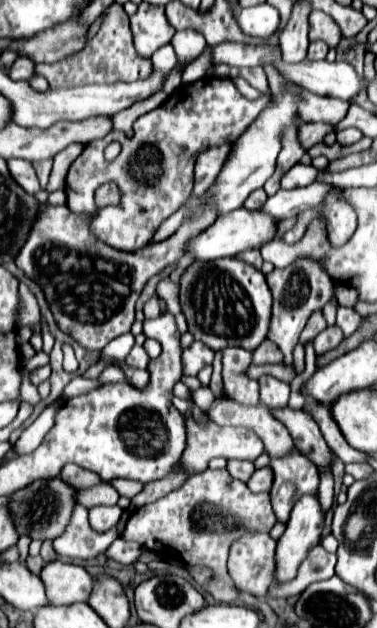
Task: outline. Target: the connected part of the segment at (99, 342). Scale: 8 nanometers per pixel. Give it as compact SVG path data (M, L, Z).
M44 204L42 212L16 256L16 266L34 280L54 314L58 328L86 350L102 350L110 340L128 334L134 324L134 304L150 276L176 264L184 256L184 242L206 230L214 218L184 218L182 226L166 240L146 244L134 252L122 252L92 238L88 218L74 214L68 206Z

